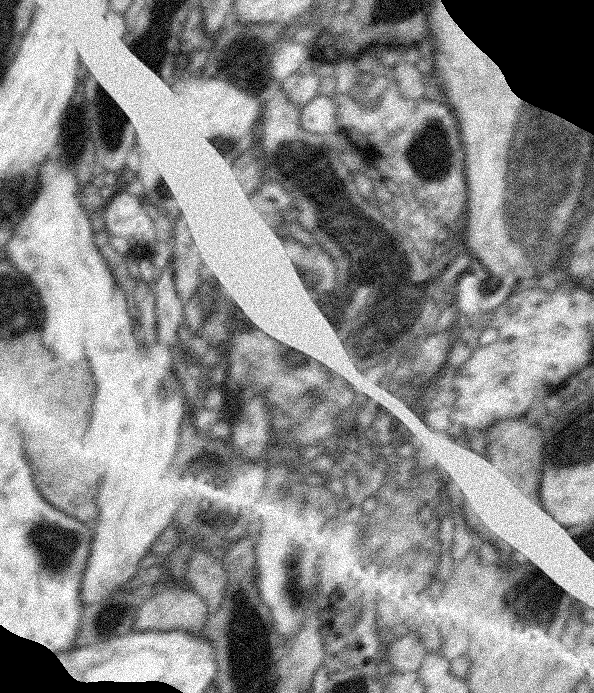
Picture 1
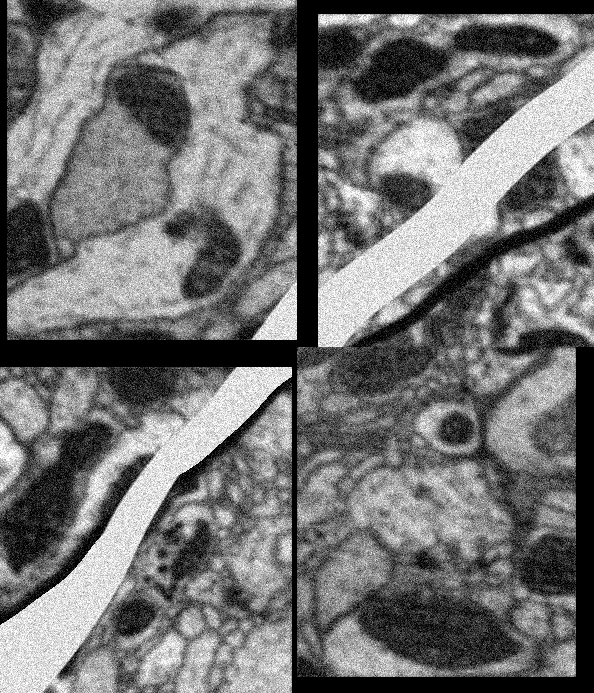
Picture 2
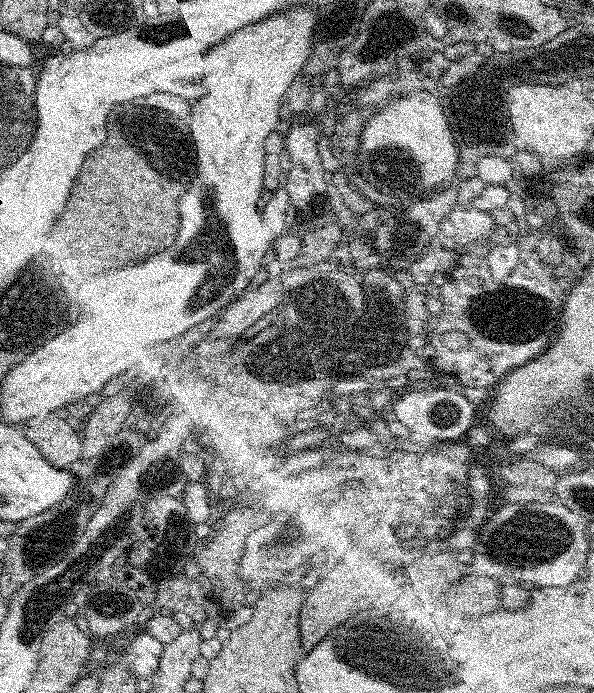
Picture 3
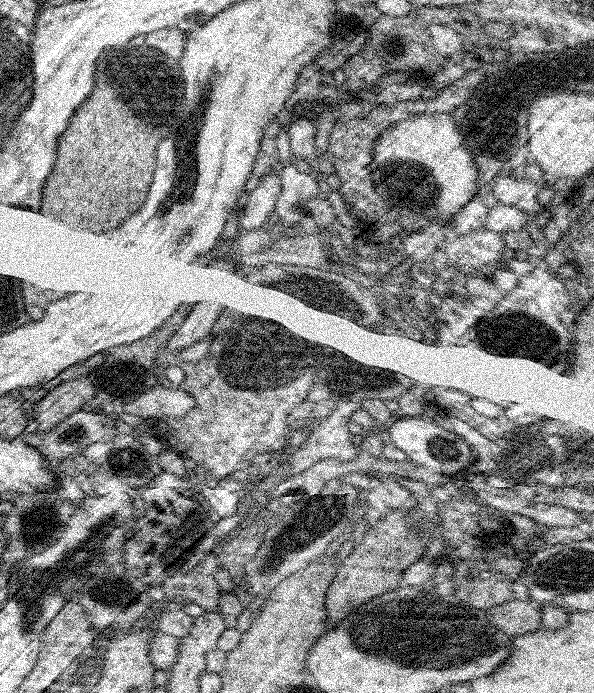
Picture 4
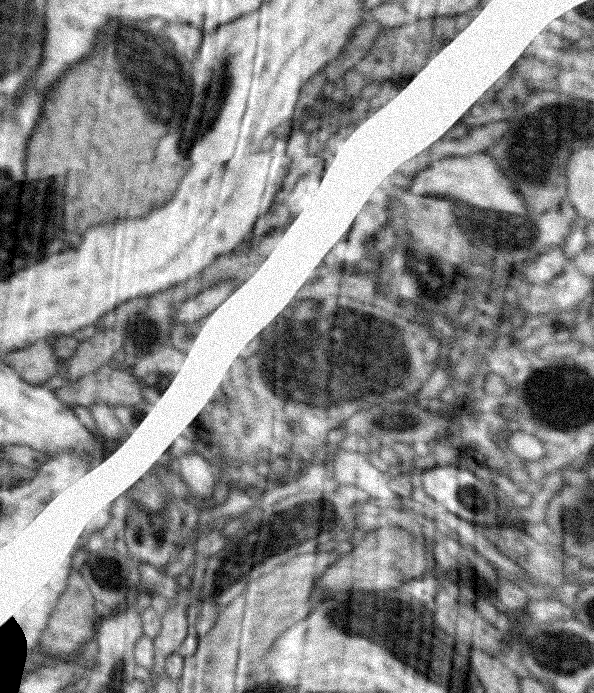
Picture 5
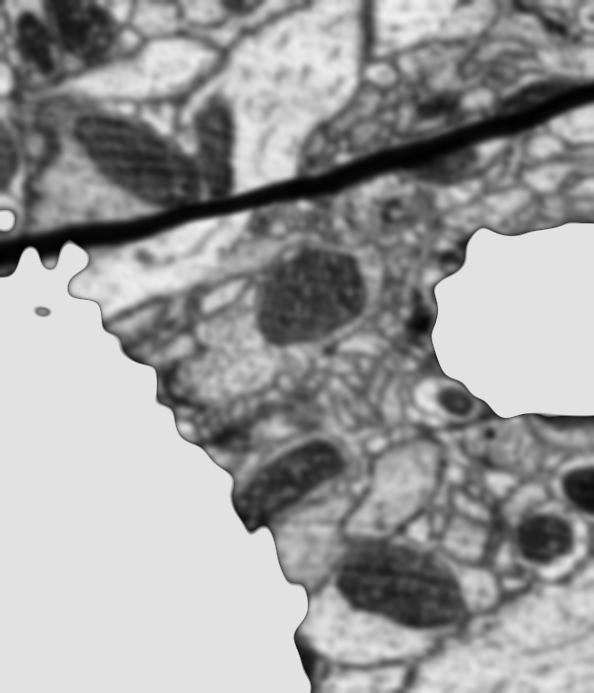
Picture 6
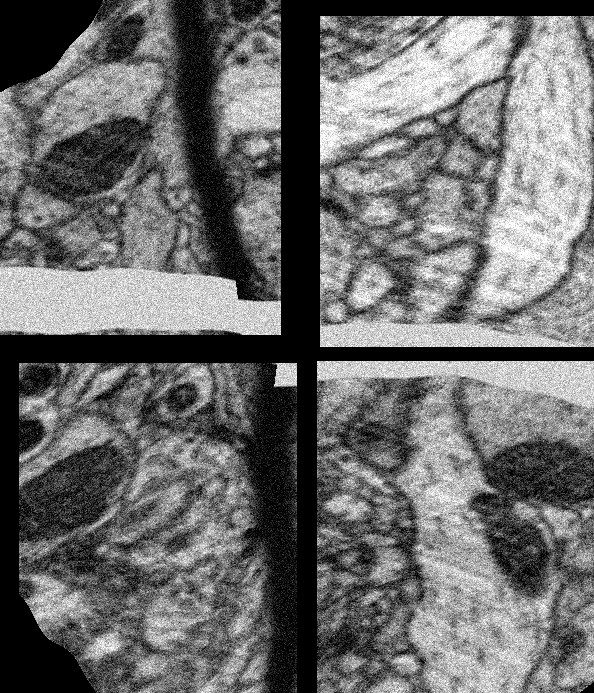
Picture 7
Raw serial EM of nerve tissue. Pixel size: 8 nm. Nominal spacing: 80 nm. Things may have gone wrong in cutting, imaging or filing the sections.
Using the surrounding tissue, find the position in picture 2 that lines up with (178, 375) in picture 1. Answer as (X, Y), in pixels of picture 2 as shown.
(230, 289)

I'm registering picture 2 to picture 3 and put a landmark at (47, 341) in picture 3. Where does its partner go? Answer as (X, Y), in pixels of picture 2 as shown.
(28, 278)

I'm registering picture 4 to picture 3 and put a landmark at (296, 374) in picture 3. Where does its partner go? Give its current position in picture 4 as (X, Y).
(277, 372)

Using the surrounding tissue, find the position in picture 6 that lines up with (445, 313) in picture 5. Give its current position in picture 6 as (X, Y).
(377, 240)

